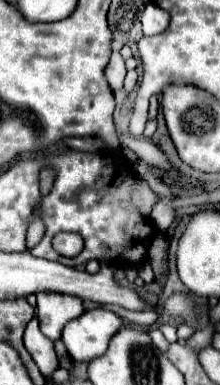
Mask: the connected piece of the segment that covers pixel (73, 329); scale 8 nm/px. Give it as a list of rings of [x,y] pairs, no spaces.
[[[97,308],[81,314],[63,328],[63,342],[67,352],[77,362],[91,362],[105,354],[109,340],[123,326],[123,320],[107,310]]]

